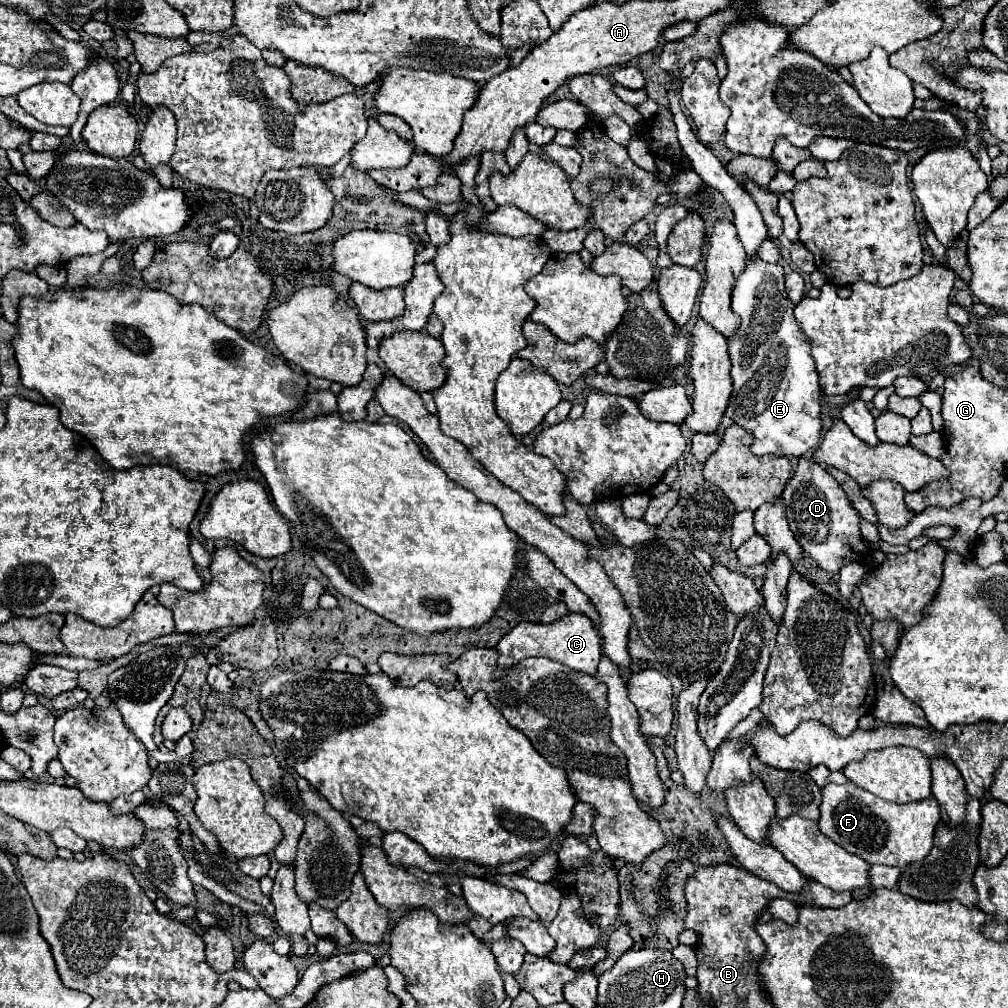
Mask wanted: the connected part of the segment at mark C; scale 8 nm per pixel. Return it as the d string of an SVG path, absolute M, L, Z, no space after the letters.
M570 613L564 619L548 623L548 625L524 621L516 625L512 631L508 631L494 649L498 651L496 667L502 667L502 669L512 667L526 657L548 657L562 665L568 665L574 671L584 671L588 675L594 675L602 657L600 635L594 629L592 621L580 613Z

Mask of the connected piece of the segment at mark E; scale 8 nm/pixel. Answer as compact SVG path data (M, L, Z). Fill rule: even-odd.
M750 263L738 277L732 291L732 311L742 317L742 325L732 339L728 339L728 353L732 359L732 381L734 391L726 415L734 423L742 425L754 435L752 453L754 455L774 455L774 457L800 457L806 451L818 447L822 435L822 409L820 409L820 385L818 373L810 355L810 345L804 333L798 329L794 319L794 303L788 299L784 289L784 271L780 265L770 263Z

